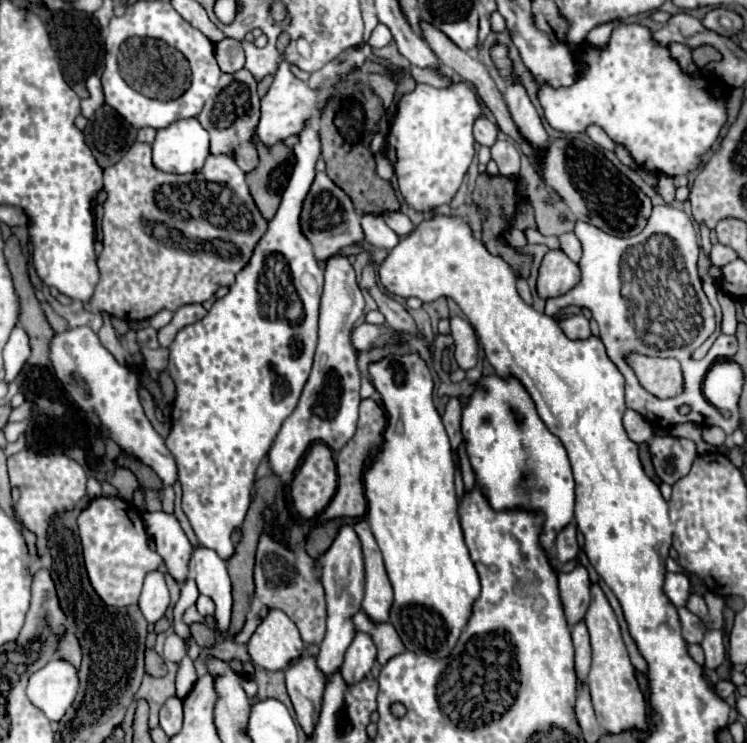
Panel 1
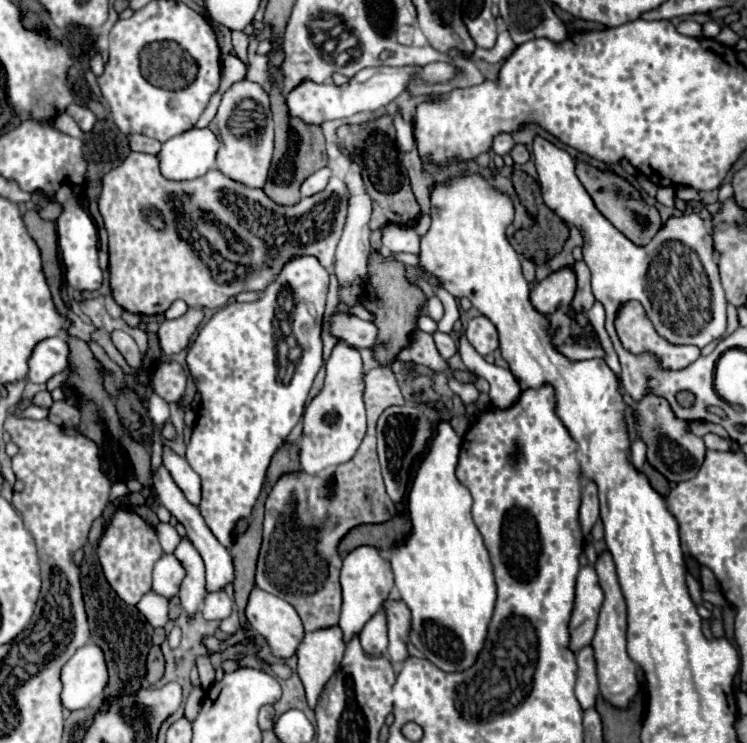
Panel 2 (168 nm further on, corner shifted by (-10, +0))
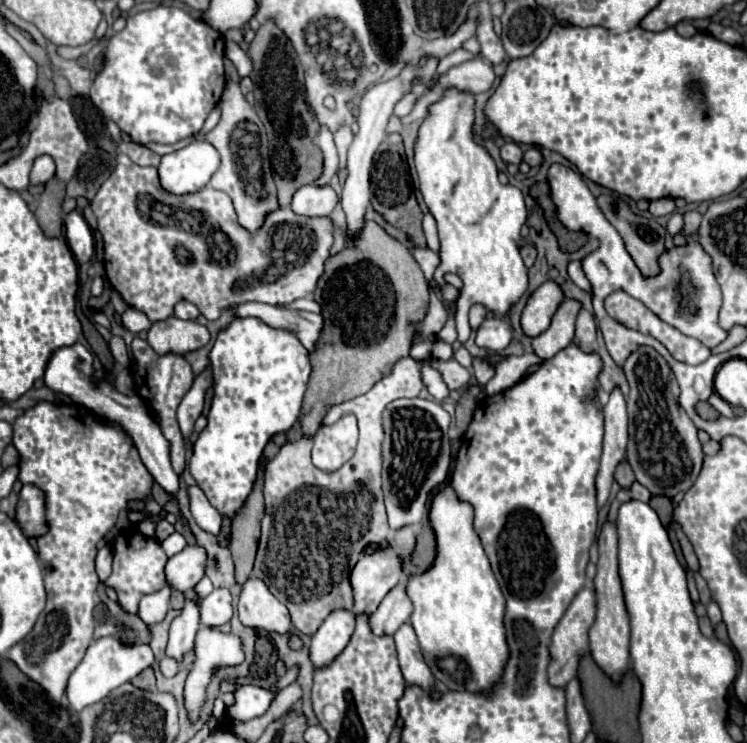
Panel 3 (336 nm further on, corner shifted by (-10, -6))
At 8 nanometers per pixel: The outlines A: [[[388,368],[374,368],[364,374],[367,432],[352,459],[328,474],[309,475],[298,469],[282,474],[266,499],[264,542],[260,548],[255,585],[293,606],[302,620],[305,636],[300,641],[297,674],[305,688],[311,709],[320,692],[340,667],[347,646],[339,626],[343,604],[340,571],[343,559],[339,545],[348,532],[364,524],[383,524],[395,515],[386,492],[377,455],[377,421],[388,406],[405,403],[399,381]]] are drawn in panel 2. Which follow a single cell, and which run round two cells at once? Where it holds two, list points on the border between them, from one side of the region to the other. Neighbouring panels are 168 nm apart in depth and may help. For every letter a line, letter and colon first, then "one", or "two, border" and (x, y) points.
A: two, border (338, 624), (320, 627), (305, 633)

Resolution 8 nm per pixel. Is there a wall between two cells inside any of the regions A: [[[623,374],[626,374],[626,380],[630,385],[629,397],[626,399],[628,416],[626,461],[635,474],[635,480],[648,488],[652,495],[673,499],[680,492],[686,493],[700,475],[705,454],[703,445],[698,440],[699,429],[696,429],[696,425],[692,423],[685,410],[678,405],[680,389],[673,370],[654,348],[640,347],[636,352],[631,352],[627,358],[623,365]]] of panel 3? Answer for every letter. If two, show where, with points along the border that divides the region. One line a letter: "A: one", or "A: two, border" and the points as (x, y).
A: one

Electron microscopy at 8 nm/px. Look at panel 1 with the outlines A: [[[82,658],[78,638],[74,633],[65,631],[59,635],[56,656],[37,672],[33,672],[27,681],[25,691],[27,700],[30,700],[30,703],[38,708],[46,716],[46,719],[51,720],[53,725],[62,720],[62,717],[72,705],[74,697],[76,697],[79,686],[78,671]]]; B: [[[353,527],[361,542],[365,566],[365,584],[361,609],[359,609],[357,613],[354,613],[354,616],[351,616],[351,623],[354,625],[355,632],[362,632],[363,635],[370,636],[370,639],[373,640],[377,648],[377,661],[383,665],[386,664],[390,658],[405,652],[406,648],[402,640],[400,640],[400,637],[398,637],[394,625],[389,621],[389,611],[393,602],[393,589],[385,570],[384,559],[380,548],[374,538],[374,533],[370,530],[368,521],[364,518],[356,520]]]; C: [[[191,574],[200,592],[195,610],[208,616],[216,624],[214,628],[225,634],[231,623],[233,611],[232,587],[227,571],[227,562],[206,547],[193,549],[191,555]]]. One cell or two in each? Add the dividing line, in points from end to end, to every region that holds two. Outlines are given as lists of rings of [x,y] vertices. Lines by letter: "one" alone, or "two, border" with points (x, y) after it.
A: two, border (56, 656), (65, 659), (77, 672)
B: two, border (360, 609), (363, 609), (375, 620), (388, 621)
C: two, border (200, 595), (205, 594), (213, 601), (214, 610), (212, 618)

